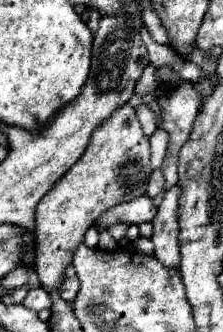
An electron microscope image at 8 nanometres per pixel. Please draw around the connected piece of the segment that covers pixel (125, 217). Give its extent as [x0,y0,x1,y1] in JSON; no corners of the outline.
[93,195,157,229]

